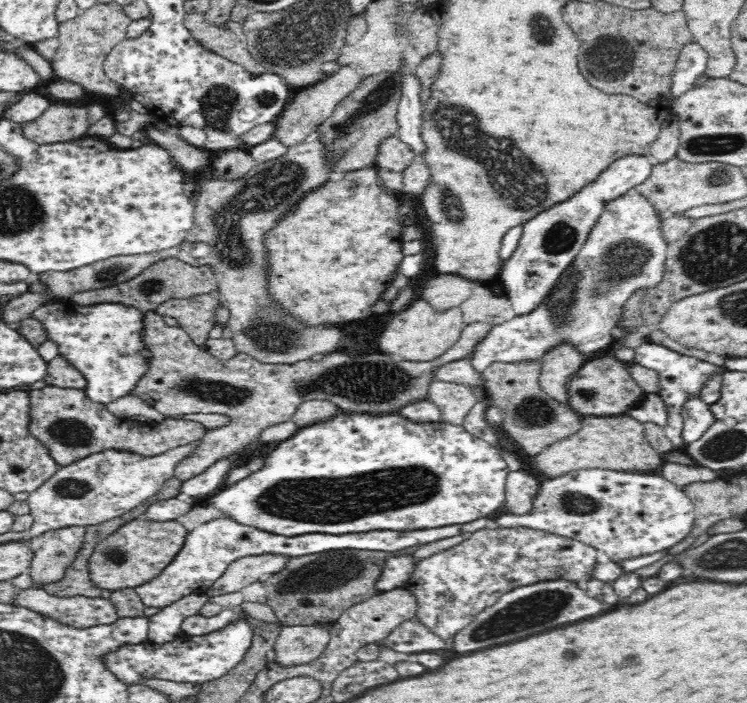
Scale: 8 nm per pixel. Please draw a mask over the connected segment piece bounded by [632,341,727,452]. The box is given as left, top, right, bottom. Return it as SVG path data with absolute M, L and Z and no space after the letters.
M652 342L641 344L634 352L632 363L640 364L655 370L658 374L659 391L658 397L666 403L666 424L663 426L665 435L668 437L670 444L676 451L687 452L688 442L683 439L683 416L681 415L682 407L687 400L698 397L700 391L707 380L711 380L716 375L724 376L727 372L724 367L700 360L697 356L680 354L674 352L665 346L660 346Z

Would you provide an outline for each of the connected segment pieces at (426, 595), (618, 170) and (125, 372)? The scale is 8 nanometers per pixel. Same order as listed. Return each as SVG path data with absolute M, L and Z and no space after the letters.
M487 524L483 530L470 534L470 538L458 546L419 560L416 570L402 587L408 589L416 597L418 608L415 616L418 617L418 620L433 634L442 638L450 648L454 645L457 632L460 632L473 621L479 612L492 606L509 590L558 579L576 584L581 580L588 582L592 579L594 568L598 564L596 551L593 546L588 546L578 540L542 530L533 530L528 526L511 526L511 528L501 526L501 528L493 529L490 524Z
M629 155L620 158L610 168L606 168L598 179L577 192L572 198L541 212L523 225L523 233L518 247L509 259L502 262L503 265L497 279L497 282L503 287L504 294L510 299L517 315L528 314L530 310L543 302L548 290L556 284L560 274L563 274L564 270L572 264L574 258L580 252L582 245L590 234L590 230L596 224L596 220L600 218L600 212L604 208L604 204L614 197L618 198L622 194L626 194L628 190L634 189L635 186L646 180L650 176L654 163L651 155Z
M61 300L42 304L28 317L42 323L46 340L55 342L58 354L80 371L86 379L84 392L94 402L108 404L133 394L138 381L148 372L148 350L143 341L145 313L141 310L119 303L79 306Z

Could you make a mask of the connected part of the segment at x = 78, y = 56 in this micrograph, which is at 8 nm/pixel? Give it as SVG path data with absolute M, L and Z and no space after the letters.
M111 1L97 2L88 10L80 11L74 18L59 24L59 48L52 61L54 76L58 80L78 84L90 93L102 93L110 97L124 98L123 89L108 79L103 70L103 63L116 45L127 40L127 28L132 19L124 12L123 6Z

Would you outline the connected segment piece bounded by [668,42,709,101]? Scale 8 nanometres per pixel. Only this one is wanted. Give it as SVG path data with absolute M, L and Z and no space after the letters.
M696 42L687 43L672 73L672 94L668 98L682 97L693 88L696 78L707 69L709 57L706 50Z

